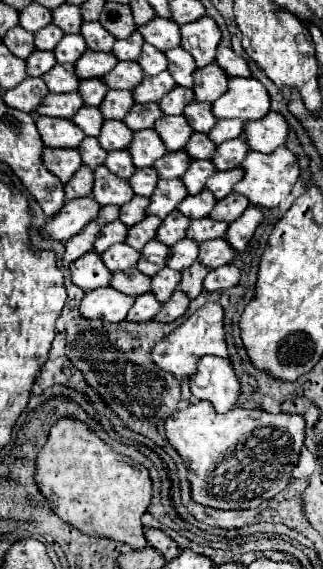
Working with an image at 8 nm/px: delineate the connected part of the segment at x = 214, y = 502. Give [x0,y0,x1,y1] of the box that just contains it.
[164,400,306,510]

